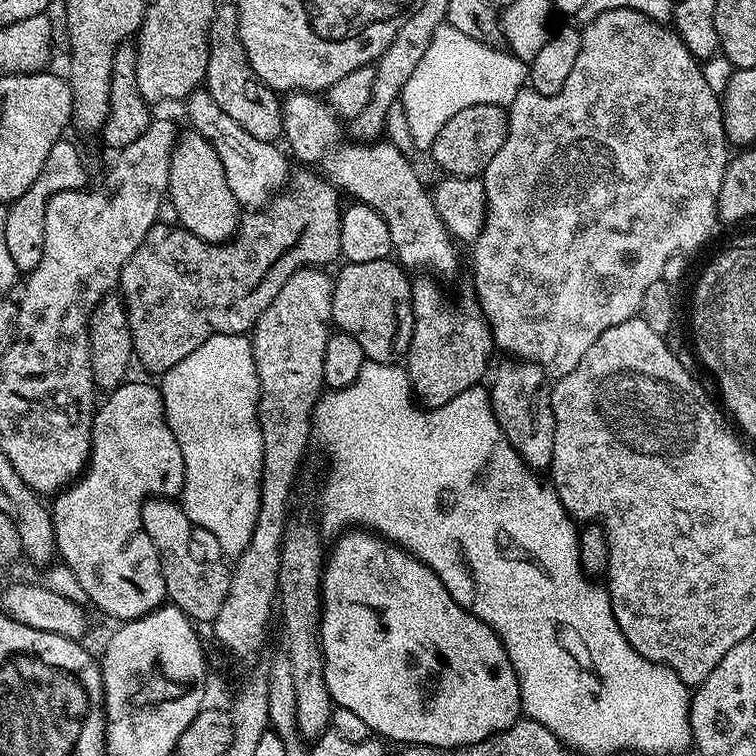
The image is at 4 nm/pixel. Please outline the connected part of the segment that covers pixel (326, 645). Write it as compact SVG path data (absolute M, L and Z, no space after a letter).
M348 530L332 548L322 569L322 607L320 609L320 652L324 656L324 677L326 686L332 695L335 707L354 710L362 722L377 737L385 741L397 740L400 746L427 746L430 748L467 748L491 736L497 736L517 720L521 719L520 687L514 674L514 666L506 654L500 641L500 635L486 622L478 619L474 613L462 607L454 598L450 598L450 590L442 586L438 574L430 566L426 566L417 556L412 556L405 548L399 548L390 540L385 540L371 530Z

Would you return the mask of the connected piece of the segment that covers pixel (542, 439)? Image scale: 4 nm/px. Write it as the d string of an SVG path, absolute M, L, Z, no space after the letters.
M531 362L504 364L491 377L492 409L502 426L504 437L514 446L516 453L533 470L551 469L554 454L554 410L552 384L544 369Z

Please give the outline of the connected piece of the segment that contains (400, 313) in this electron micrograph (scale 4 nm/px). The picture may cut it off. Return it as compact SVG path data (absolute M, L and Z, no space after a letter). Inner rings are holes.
M392 258L345 263L343 267L340 273L335 273L332 286L333 325L339 331L350 334L350 338L362 346L369 361L377 364L399 361L407 353L414 334L412 280L409 273Z

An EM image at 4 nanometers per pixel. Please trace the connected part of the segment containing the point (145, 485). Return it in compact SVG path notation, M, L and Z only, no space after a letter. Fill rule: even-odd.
M132 383L113 388L92 413L92 456L88 467L75 484L69 484L50 504L59 559L86 590L88 604L113 616L116 622L147 616L165 603L162 566L158 550L154 550L154 542L150 542L150 534L142 526L142 506L153 494L163 493L163 488L179 490L184 486L182 449L164 418L161 389L157 385L155 388L152 384Z

